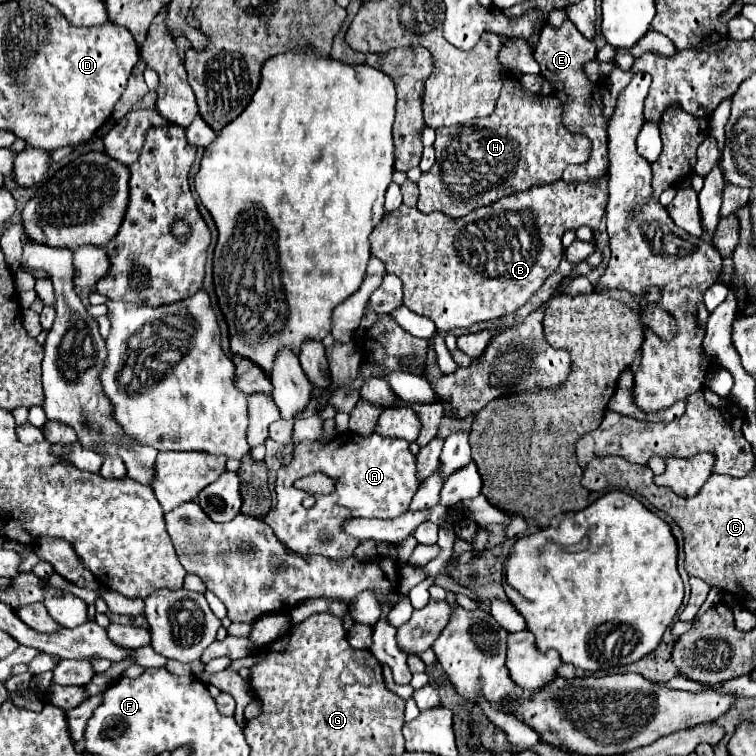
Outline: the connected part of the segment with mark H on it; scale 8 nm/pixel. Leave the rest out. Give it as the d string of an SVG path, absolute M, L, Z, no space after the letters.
M505 78L495 110L487 118L473 118L471 122L463 126L437 128L437 140L433 144L435 164L429 172L425 172L417 180L417 186L419 186L417 208L423 214L443 212L445 216L457 220L457 218L467 216L475 208L493 204L495 200L503 196L527 190L535 184L539 186L539 184L551 184L551 182L561 180L565 166L587 162L589 152L591 152L591 142L585 136L571 134L563 126L561 114L563 114L563 106L553 94L549 96L531 94L523 90L517 78Z

